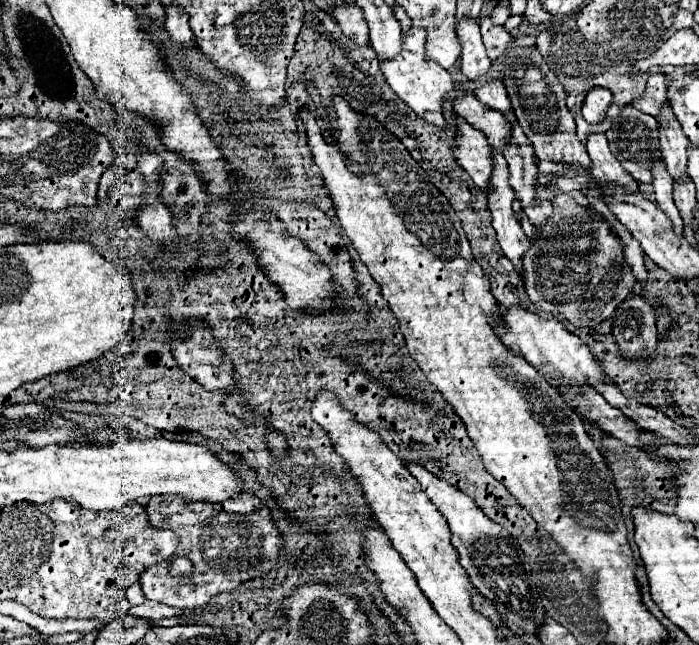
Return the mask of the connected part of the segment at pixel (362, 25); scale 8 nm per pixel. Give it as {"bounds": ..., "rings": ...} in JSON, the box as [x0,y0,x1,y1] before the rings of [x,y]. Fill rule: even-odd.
{"bounds":[329,4,369,46],"rings":[[[341,4],[341,6],[335,6],[335,8],[329,8],[329,14],[337,20],[337,24],[341,26],[341,30],[347,38],[357,42],[359,46],[369,44],[369,26],[367,26],[359,6]]]}

